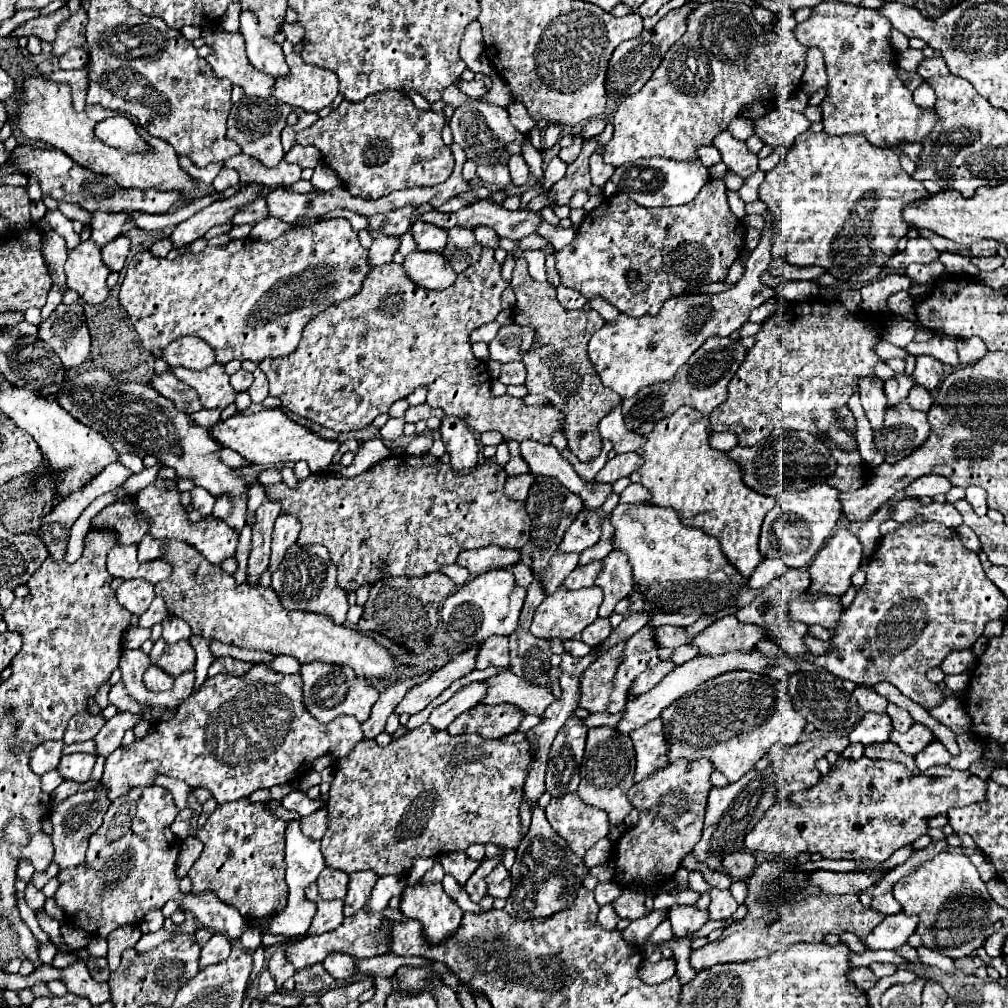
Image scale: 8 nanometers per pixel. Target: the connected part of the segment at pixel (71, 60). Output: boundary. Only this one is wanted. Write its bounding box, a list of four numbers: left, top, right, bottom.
[59,47,87,69]

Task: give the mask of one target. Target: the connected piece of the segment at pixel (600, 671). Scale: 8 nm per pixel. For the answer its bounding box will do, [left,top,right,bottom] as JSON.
[579,639,627,713]

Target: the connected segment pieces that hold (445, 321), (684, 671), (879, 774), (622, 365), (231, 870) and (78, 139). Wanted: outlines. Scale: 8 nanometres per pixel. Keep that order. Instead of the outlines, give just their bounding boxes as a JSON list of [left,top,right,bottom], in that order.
[[259,247,565,445],[617,649,799,735],[745,755,985,863],[589,209,775,399],[189,797,287,921],[15,75,197,197]]

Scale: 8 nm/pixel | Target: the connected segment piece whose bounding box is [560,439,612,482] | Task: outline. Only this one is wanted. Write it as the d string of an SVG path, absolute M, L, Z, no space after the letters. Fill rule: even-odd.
M603 439L602 440L602 450L600 455L591 461L591 463L582 463L571 453L570 450L560 451L560 454L567 459L578 475L585 479L586 481L593 482L595 481L595 476L603 468L607 462L607 455L612 450L612 444L610 441Z

